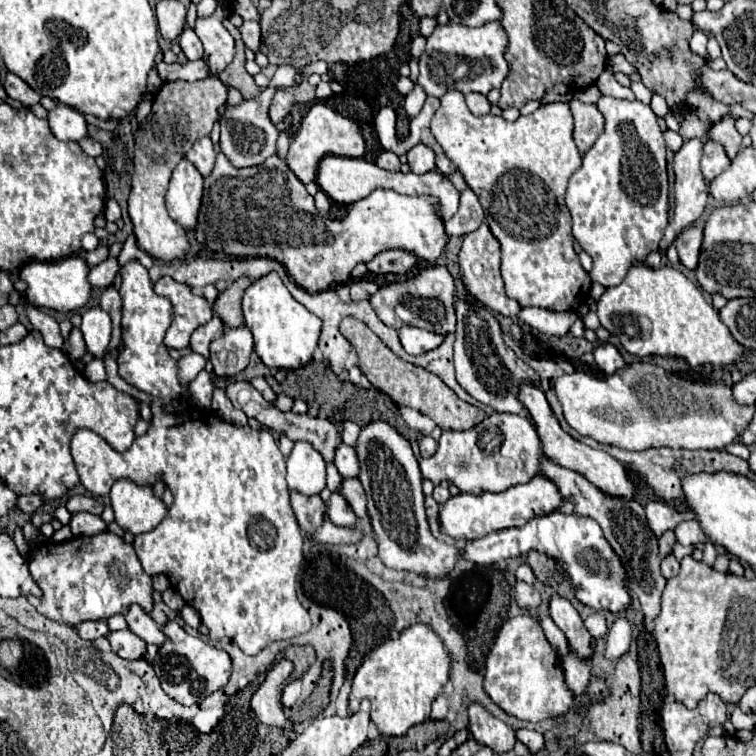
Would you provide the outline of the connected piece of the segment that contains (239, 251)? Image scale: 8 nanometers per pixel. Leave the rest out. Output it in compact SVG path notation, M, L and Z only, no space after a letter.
M218 152L214 170L204 178L204 198L198 216L196 238L200 244L214 252L226 252L232 256L266 256L286 266L288 274L308 292L322 292L332 284L348 282L352 268L358 262L370 262L378 252L400 248L416 254L420 260L434 264L448 244L448 232L438 210L438 198L430 196L404 196L394 190L374 190L370 196L348 206L348 214L342 220L330 220L318 214L314 198L306 192L304 184L294 176L282 158L270 156L262 166L234 168L228 158Z

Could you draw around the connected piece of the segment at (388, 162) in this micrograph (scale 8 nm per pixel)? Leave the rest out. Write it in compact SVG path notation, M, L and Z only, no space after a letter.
M386 150L380 152L376 164L380 168L384 168L384 170L390 170L390 172L398 172L400 170L400 160L398 160L398 156L394 152L386 152Z

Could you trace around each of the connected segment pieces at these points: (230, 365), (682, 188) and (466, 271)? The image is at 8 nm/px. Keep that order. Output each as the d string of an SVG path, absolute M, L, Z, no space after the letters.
M246 326L226 330L210 344L210 362L216 374L226 378L240 374L250 362L252 348L252 332Z
M692 138L692 140L684 140L682 148L676 152L674 156L674 172L676 172L676 186L674 186L674 200L676 200L676 206L674 206L674 216L664 232L664 238L660 242L660 250L666 250L672 240L688 226L692 226L700 214L704 212L706 208L706 200L708 200L708 186L706 186L706 180L700 172L700 158L702 158L702 138Z
M482 222L478 230L464 236L464 242L462 242L462 248L458 254L458 266L460 266L460 276L462 276L468 296L472 296L480 304L484 304L488 310L498 312L508 318L512 318L520 312L520 304L510 300L504 294L504 282L500 276L500 242L494 238L494 234L486 226L486 222Z

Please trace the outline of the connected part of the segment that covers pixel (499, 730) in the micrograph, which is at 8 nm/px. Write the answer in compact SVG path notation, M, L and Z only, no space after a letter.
M478 702L470 704L468 716L470 716L468 730L472 732L472 736L478 744L490 746L496 752L508 752L514 748L516 730L512 726L504 724L502 720L498 720L496 716L492 716L482 704L478 704Z

